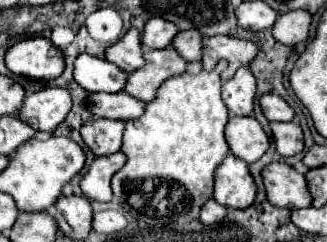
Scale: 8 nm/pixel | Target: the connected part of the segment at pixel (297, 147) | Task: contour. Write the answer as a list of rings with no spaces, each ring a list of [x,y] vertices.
[[[270,123],[272,129],[272,139],[276,143],[276,151],[282,157],[290,157],[302,151],[304,141],[302,141],[302,129],[296,123]]]

